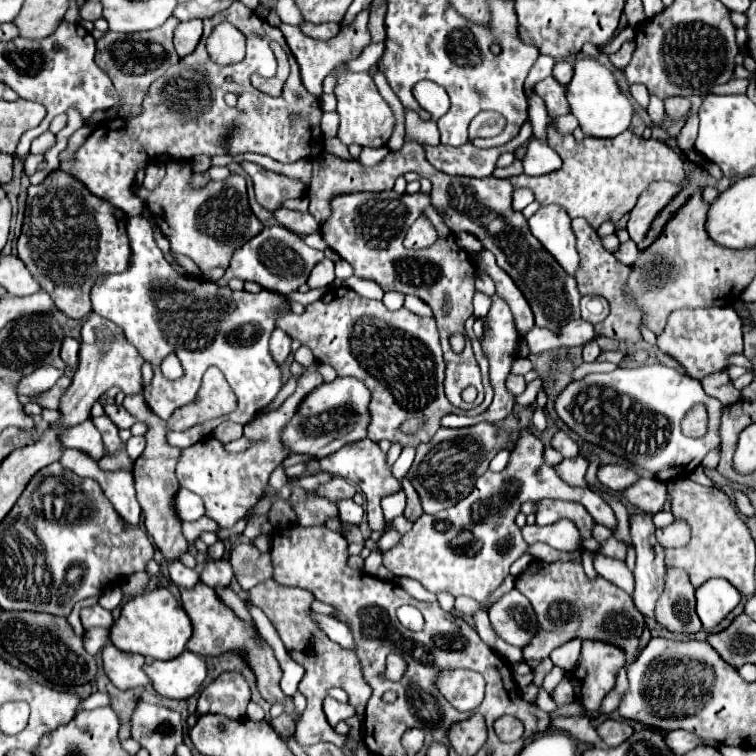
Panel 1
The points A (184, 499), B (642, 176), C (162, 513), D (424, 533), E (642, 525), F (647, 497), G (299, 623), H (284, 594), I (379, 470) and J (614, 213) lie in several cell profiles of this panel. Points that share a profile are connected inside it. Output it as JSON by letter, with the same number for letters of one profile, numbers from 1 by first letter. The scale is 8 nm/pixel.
{"A":1,"B":2,"C":3,"D":4,"E":5,"F":6,"G":7,"H":7,"I":8,"J":2}

